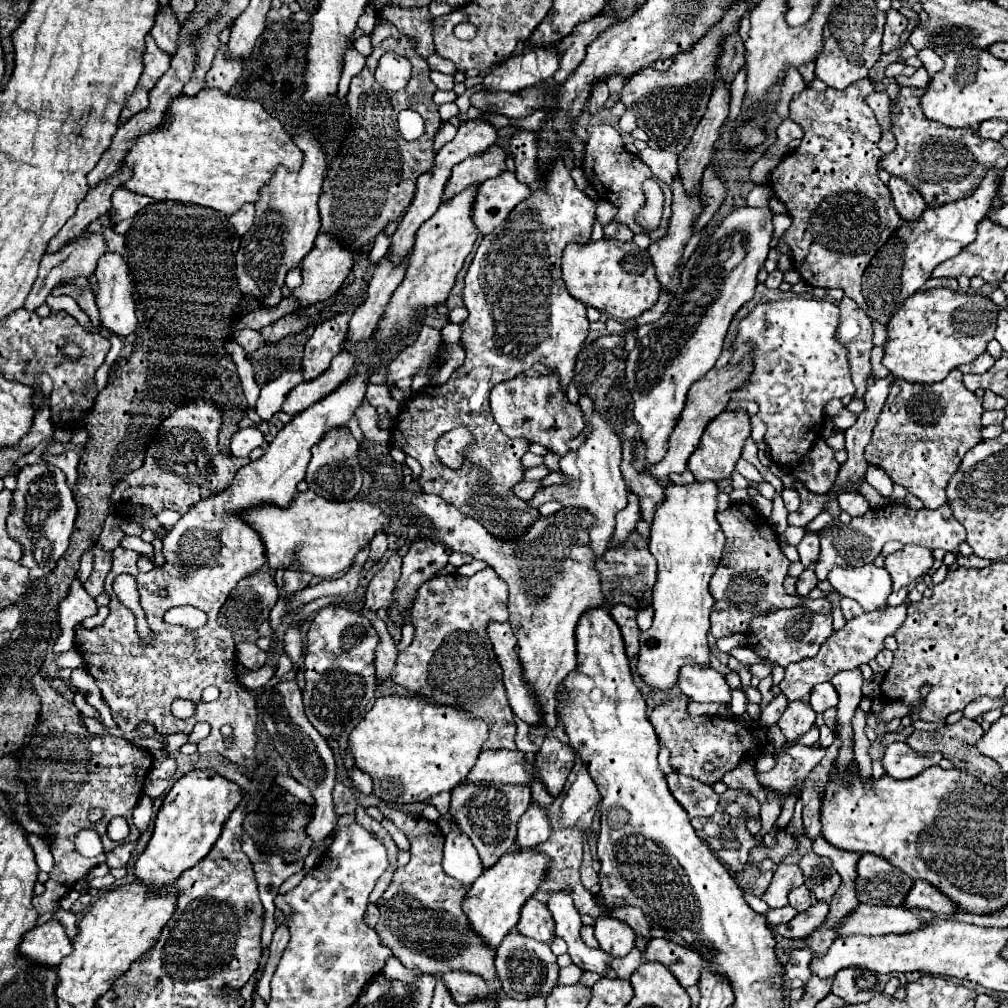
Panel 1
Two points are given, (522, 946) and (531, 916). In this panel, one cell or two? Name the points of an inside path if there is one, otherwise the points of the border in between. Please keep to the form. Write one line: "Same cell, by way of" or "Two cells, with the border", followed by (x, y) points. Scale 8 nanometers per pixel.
Two cells, with the border (515, 931), (521, 933), (522, 935), (525, 935), (526, 937), (535, 939), (536, 941), (541, 941), (542, 943), (545, 943), (546, 945), (550, 946)

